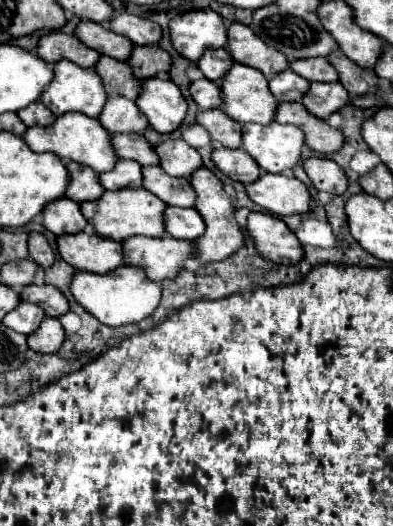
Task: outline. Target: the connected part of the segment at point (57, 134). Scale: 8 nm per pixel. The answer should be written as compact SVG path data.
M80 112L62 114L50 126L32 126L32 128L28 128L28 132L24 132L22 138L34 152L50 152L62 160L74 160L78 164L92 168L98 174L112 170L114 164L118 162L116 154L112 152L108 130L104 130L98 120L88 118Z

